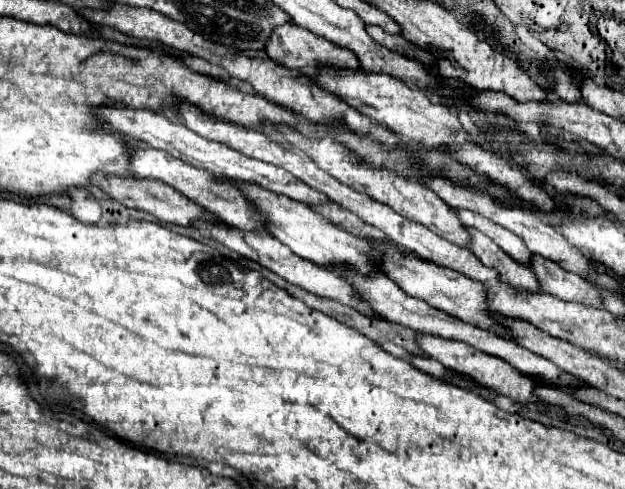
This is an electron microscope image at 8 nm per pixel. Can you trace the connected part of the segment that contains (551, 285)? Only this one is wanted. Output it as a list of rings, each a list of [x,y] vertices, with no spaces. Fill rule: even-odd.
[[[532,255],[530,269],[536,275],[538,289],[542,293],[550,293],[564,301],[580,301],[584,305],[604,309],[598,291],[592,285],[588,285],[580,275],[564,271],[560,265],[540,255]]]

